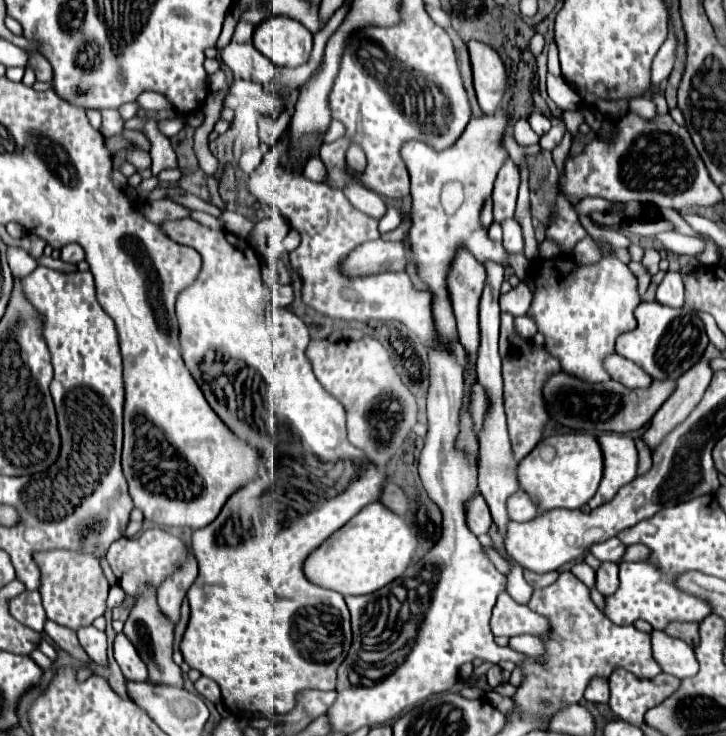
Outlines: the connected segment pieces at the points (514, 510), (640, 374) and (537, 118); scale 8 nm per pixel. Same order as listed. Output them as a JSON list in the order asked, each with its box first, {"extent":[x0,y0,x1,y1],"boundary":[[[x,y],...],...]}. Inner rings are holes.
[{"extent":[508,489,542,521],"boundary":[[[518,489],[510,499],[508,499],[508,515],[512,521],[530,521],[532,517],[540,515],[542,511],[538,505],[532,503],[528,493],[524,489]]]},{"extent":[604,355,652,389],"boundary":[[[612,355],[604,361],[606,371],[610,373],[610,377],[622,385],[626,385],[628,389],[648,389],[648,385],[652,385],[652,377],[648,373],[644,373],[638,365],[634,365],[632,361],[620,357],[620,355]]]},{"extent":[528,113,552,135],"boundary":[[[532,113],[528,121],[530,121],[530,127],[534,129],[534,133],[538,133],[538,135],[548,133],[550,127],[552,127],[552,123],[544,115],[540,115],[540,113]]]}]

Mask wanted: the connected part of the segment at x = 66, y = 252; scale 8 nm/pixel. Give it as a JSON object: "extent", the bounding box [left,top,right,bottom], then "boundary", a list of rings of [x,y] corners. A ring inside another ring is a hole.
{"extent":[60,245,84,263],"boundary":[[[66,245],[60,251],[60,259],[66,263],[80,263],[84,259],[84,249],[80,245]]]}

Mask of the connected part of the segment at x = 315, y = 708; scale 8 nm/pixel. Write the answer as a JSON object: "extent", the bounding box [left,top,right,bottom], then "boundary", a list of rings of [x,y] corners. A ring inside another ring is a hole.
{"extent":[296,691,336,719],"boundary":[[[300,691],[296,695],[296,703],[306,709],[306,715],[316,719],[324,715],[332,703],[336,701],[336,691]]]}

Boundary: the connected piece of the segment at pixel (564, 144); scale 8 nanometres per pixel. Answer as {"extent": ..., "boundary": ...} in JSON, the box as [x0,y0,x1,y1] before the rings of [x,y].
{"extent":[552,131,572,175],"boundary":[[[566,131],[560,144],[552,151],[552,156],[559,175],[561,175],[564,171],[564,161],[569,156],[571,144],[572,136],[568,131]]]}

